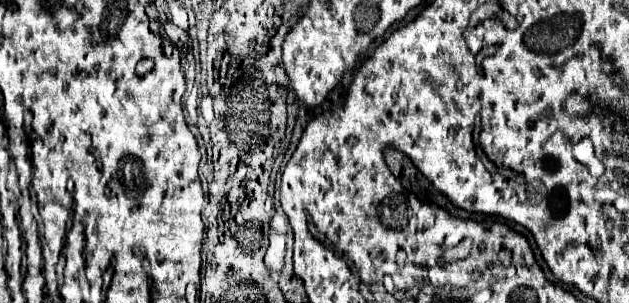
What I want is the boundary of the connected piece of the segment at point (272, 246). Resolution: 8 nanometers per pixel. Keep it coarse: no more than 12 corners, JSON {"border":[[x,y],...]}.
{"border":[[269,231],[265,265],[279,275],[285,263],[285,235]]}

